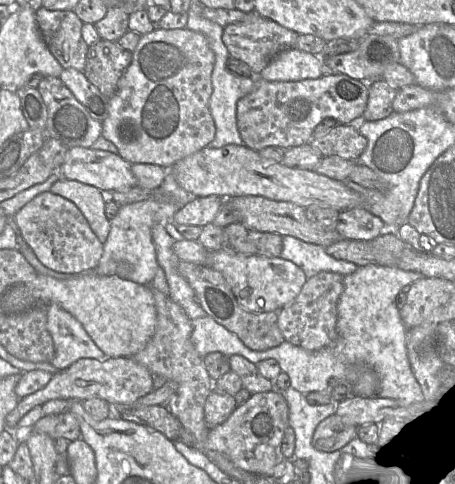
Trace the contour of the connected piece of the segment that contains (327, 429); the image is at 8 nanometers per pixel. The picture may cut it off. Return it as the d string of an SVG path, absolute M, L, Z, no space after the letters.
M333 416L319 424L313 435L317 450L335 452L359 438L359 427L340 417Z

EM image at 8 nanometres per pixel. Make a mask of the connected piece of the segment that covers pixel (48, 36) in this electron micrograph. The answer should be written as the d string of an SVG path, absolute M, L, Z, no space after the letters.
M41 7L35 16L42 39L61 66L83 72L89 46L82 37L83 22L73 10Z

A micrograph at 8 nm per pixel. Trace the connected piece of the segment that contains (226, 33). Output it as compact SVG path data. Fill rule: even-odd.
M252 11L248 13L248 18L243 22L232 23L223 27L222 41L231 57L245 62L251 69L251 75L259 75L280 52L289 48L296 48L298 36L297 32L261 16L256 11Z

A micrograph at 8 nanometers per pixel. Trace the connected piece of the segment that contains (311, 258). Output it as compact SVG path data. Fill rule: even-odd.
M282 236L282 239L283 249L279 258L296 264L304 271L307 279L327 271L347 276L359 268L352 262L328 255L323 246L307 243L292 236Z

